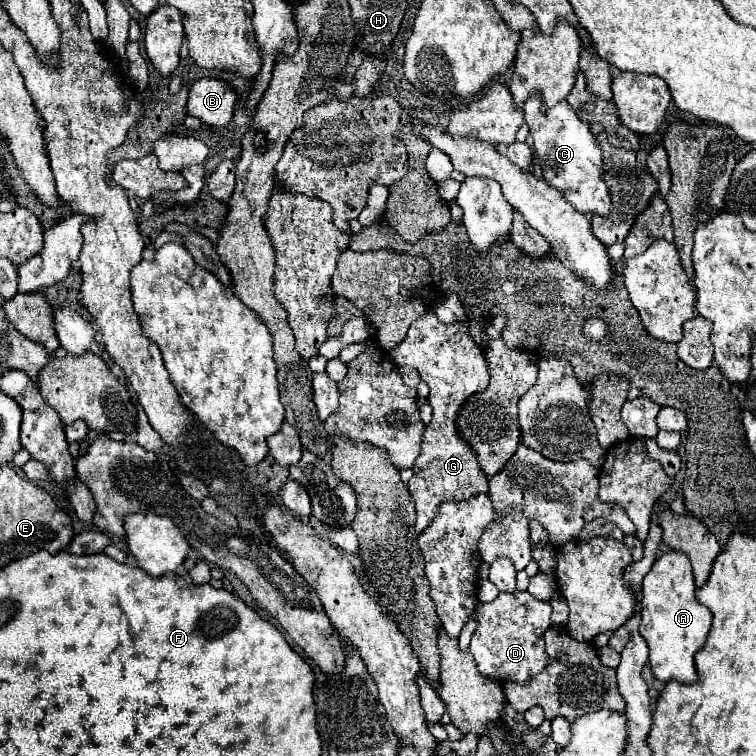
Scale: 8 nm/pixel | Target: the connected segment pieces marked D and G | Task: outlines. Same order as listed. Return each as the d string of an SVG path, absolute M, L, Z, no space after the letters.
M528 591L500 593L490 603L480 603L476 607L476 631L472 635L470 653L478 665L478 671L490 679L504 685L506 681L528 683L540 671L546 669L550 657L544 649L544 631L550 627L550 603L534 599Z
M426 313L424 317L416 319L410 329L406 339L390 351L390 359L396 365L408 365L414 367L422 381L428 383L430 387L430 407L432 407L432 421L424 429L422 435L422 449L420 455L412 467L414 475L408 481L408 491L414 499L416 505L416 533L420 535L430 521L434 519L438 505L448 503L448 501L466 501L474 495L488 493L488 477L478 469L478 461L474 461L474 455L470 453L470 447L462 437L458 437L456 431L456 415L466 401L476 391L482 391L488 385L488 369L484 361L484 351L474 345L472 337L468 335L468 323L454 323L454 325L444 325L438 321L436 313Z

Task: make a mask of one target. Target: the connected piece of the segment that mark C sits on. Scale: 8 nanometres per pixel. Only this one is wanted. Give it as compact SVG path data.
M534 95L526 101L524 117L530 127L530 135L534 141L534 151L538 165L542 167L544 181L550 187L558 189L562 197L584 215L600 215L608 217L612 211L612 193L604 183L604 165L602 165L602 147L598 135L592 133L590 123L582 121L576 111L566 103L558 103L550 111L540 109L540 97Z

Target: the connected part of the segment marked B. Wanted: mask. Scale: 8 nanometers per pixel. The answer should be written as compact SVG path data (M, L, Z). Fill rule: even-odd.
M202 77L188 93L186 113L198 117L208 127L226 127L232 121L236 93L220 79Z

